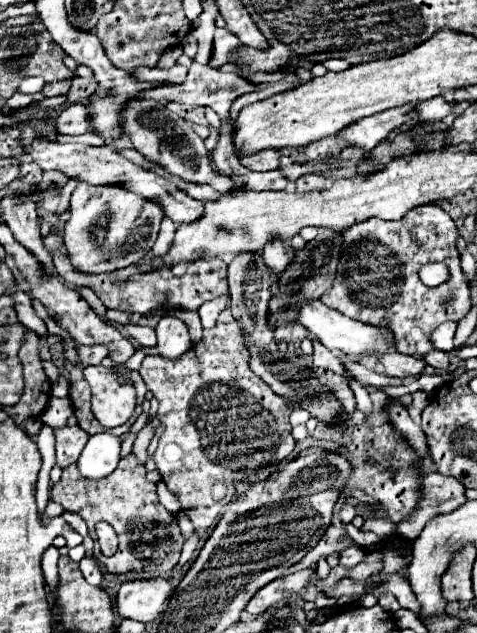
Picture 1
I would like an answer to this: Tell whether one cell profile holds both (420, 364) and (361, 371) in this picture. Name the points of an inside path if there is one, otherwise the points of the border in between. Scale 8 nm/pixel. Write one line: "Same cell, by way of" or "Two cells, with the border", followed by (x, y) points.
Two cells, with the border (379, 358), (379, 361), (384, 366), (385, 373), (388, 376), (406, 378), (416, 377), (417, 375), (420, 375)

